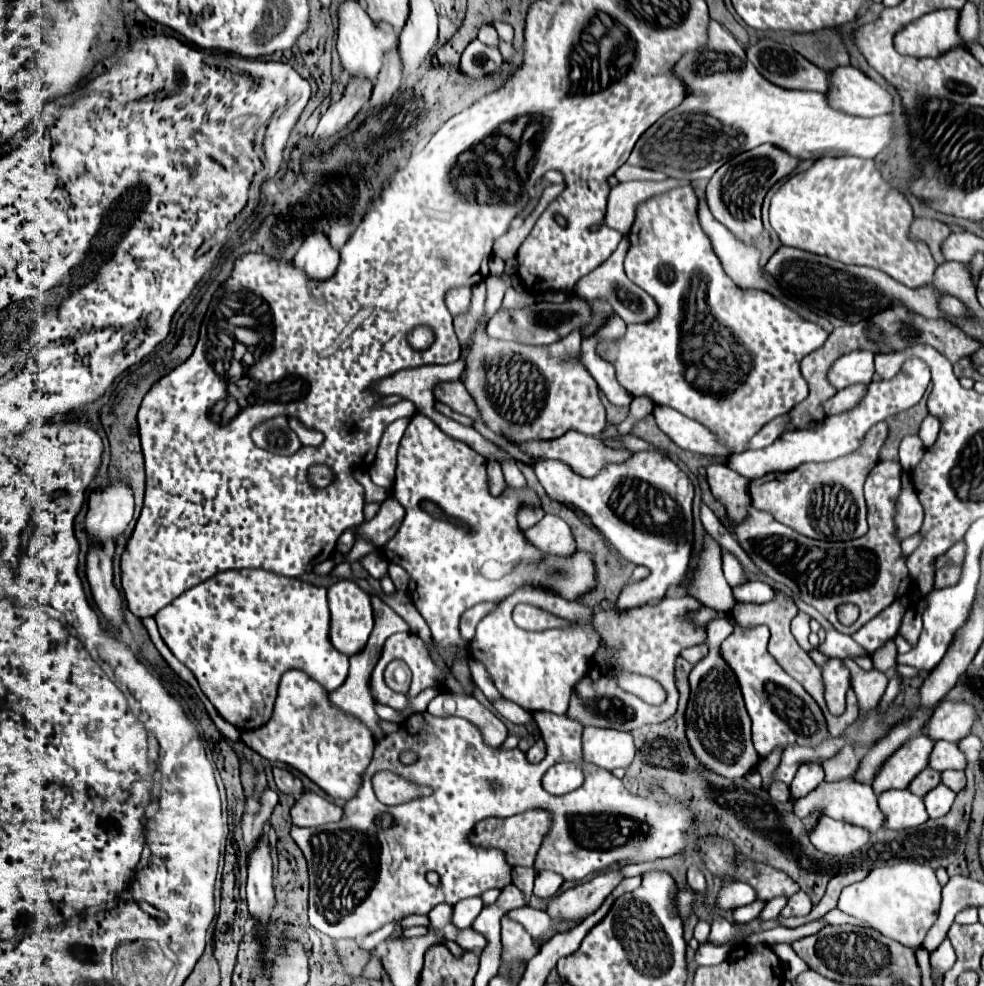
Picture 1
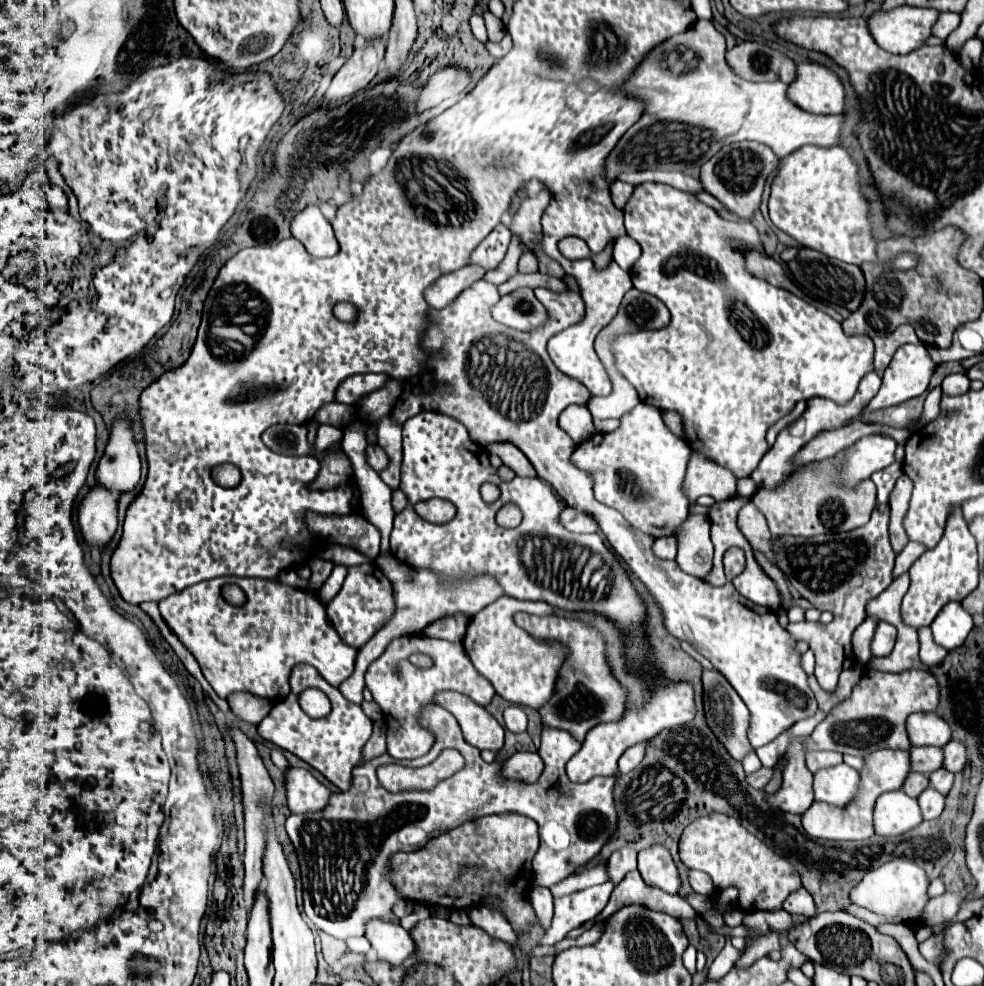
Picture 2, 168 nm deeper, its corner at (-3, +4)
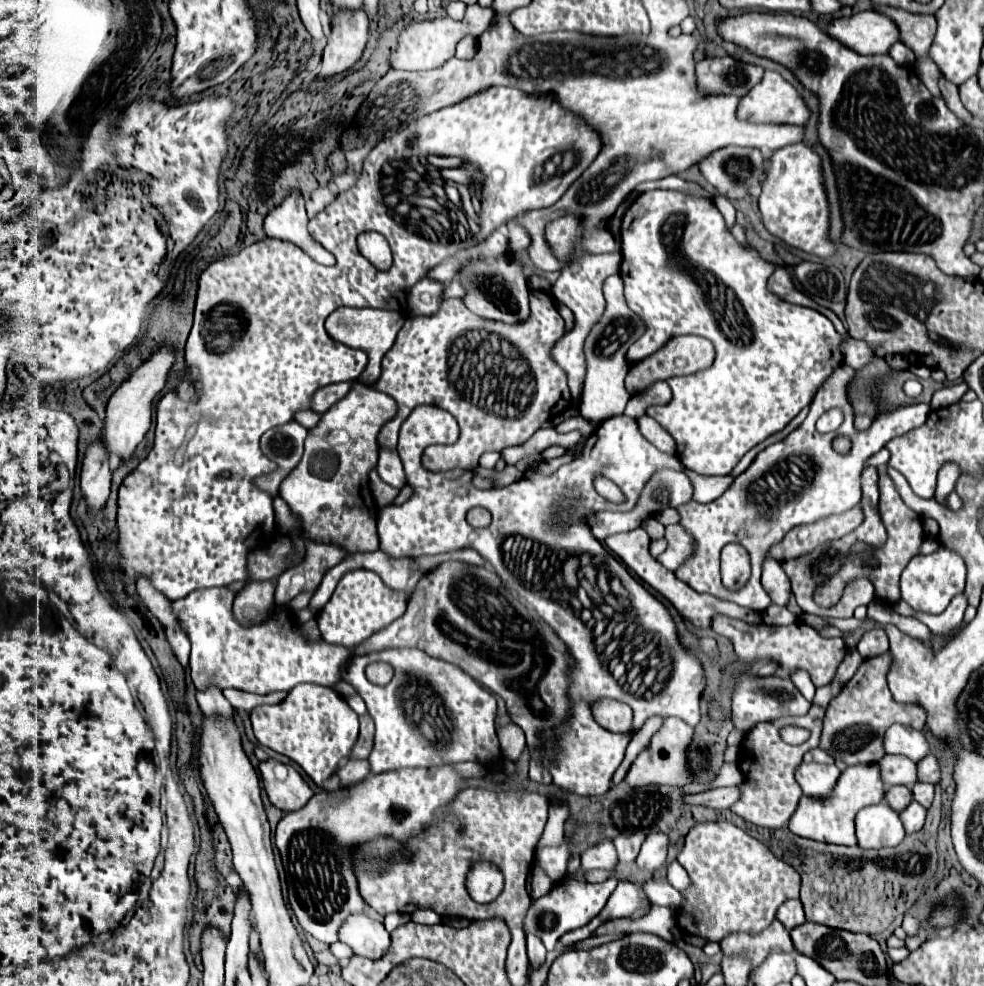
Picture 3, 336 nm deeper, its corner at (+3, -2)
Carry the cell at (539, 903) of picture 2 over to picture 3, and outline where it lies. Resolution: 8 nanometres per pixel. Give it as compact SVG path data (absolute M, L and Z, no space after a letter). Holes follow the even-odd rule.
M527 934L527 956L529 956L529 962L531 962L531 970L537 970L543 962L545 962L545 946L543 942L533 936L533 934Z

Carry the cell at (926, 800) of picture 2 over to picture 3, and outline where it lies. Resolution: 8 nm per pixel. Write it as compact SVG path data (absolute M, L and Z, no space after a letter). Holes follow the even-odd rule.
M911 802L911 804L905 808L905 812L899 814L899 816L901 816L901 822L903 822L903 826L905 826L905 832L907 832L907 834L913 834L913 832L921 830L921 826L923 826L923 822L925 822L925 814L927 814L927 810L925 810L923 806L917 806L917 802Z

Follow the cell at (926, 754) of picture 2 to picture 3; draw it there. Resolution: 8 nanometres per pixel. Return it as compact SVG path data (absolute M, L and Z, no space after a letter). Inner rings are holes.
M883 756L879 762L879 770L881 770L881 780L885 786L893 786L893 784L903 784L907 788L911 788L917 782L917 764L909 762L909 758L901 758L901 756Z

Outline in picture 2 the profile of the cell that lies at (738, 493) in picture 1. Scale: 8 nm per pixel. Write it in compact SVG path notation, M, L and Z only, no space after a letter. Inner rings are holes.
M747 500L741 506L741 510L737 514L737 524L739 524L739 530L743 532L743 536L749 540L749 544L753 548L761 550L773 562L773 552L769 550L771 534L765 524L765 516L755 508L755 504L751 500Z

